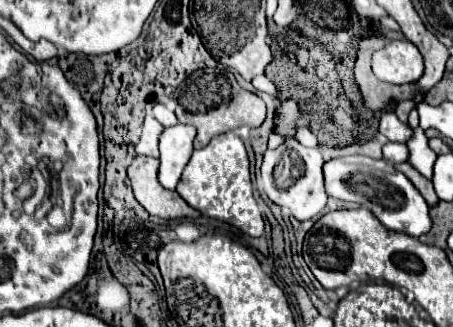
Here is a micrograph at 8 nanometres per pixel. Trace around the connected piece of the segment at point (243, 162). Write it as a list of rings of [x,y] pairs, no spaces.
[[[223,133],[213,137],[207,147],[193,151],[187,167],[183,169],[181,181],[177,183],[177,193],[197,211],[207,217],[225,221],[249,237],[263,235],[263,217],[253,197],[249,159],[243,141],[235,133]]]

